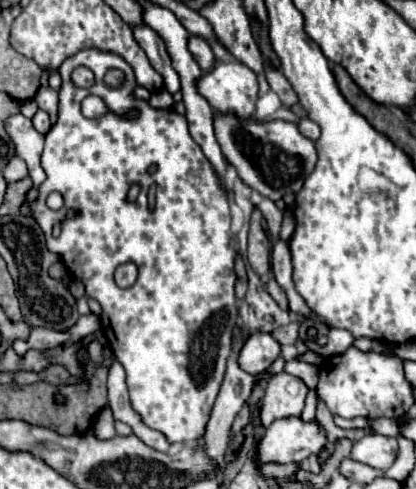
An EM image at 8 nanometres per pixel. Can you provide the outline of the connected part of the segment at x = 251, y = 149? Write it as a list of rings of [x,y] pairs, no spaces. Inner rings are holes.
[[[214,113],[214,129],[222,153],[234,165],[238,177],[272,201],[278,201],[286,193],[298,193],[318,161],[314,143],[288,121],[258,121],[254,117],[242,119],[234,113]]]

